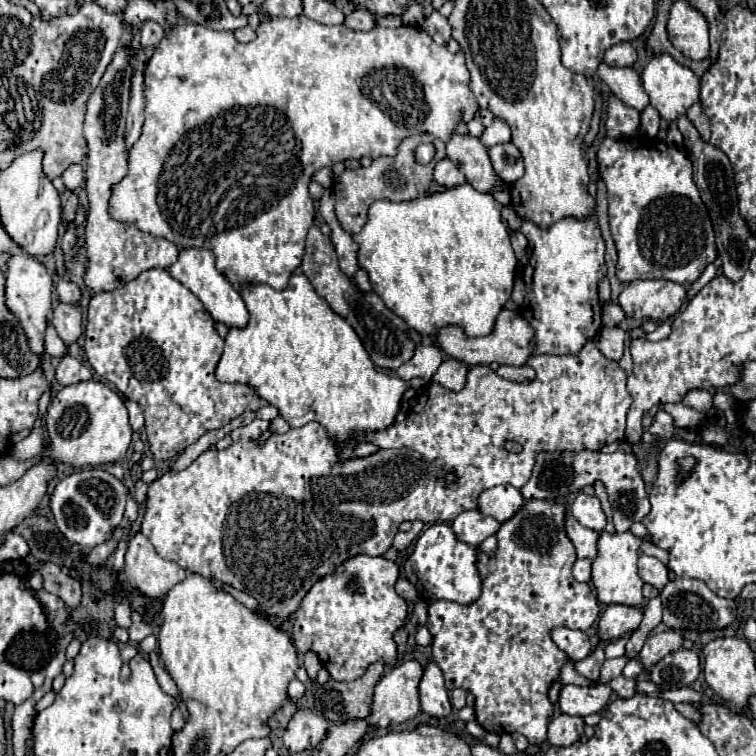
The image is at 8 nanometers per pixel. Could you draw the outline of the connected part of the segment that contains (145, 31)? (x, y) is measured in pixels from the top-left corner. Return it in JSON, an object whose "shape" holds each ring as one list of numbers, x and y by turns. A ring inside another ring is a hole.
{"shape":[[146,20,140,28,140,44,144,48,154,48,160,40,164,38,164,30,160,28,160,24]]}

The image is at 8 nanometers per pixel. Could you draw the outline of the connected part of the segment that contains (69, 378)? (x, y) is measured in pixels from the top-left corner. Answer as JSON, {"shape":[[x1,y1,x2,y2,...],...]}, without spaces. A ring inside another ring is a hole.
{"shape":[[70,354,62,356,58,368,56,368,56,382,60,386,70,386,82,380,92,380,92,370,88,366,84,366,82,362,78,362,76,358,72,358]]}

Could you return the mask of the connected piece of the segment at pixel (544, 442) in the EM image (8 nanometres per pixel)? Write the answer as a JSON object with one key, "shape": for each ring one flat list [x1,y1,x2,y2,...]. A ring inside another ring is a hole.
{"shape":[[588,342,578,354,572,354,572,356,530,356,528,358,528,364,536,370,536,378,528,384,518,384,518,382,510,382,510,380,504,380,500,378,494,370,490,370,490,366,474,366,470,368,468,372,468,382,466,386,460,390,460,392,452,392,452,390,444,390,440,384,436,382,430,382,428,386,424,386,420,392,418,392,418,398,416,398,416,406,408,412,406,418,402,418,400,422,394,422,390,428,386,430,378,430,378,432,352,432,350,434,350,442,342,444,340,440,336,438,330,438,324,430,324,426,320,426,318,422,308,422,306,426,302,428,292,428,288,430,286,434,276,434,272,432,270,440,260,448,258,444,254,444,254,438,268,430,270,428,270,422,268,420,252,420,250,424,238,428,232,432,234,436,234,442,232,446,228,446,226,450,216,450,216,448,210,448,206,450,204,454,200,454,186,470,182,472,166,472,164,476,160,476,156,482,150,484,148,488,148,498,146,498,146,506,144,506,144,520,142,520,142,534,150,538,150,542,154,544,156,552,166,558,166,560,172,560,176,564,180,564,184,570,188,572,198,572,202,574,204,578,210,578,210,580,216,580,216,582,222,582,222,584,230,584,232,588,236,590,242,590,250,596,254,596,260,606,268,612,268,614,274,614,278,616,278,622,286,620,292,612,298,610,302,598,306,596,306,592,310,590,310,586,314,582,318,582,320,578,324,578,326,574,334,572,336,566,340,566,342,562,346,562,348,558,352,556,358,556,358,554,368,554,368,556,382,556,390,546,392,546,392,538,396,536,398,532,398,526,406,520,414,522,414,520,420,520,424,524,436,524,436,522,452,522,458,514,462,514,464,510,476,510,478,508,478,502,476,498,480,496,482,490,488,490,488,488,494,488,494,486,500,486,500,484,510,484,514,488,522,488,528,478,530,478,530,472,532,472,532,466,534,466,534,456,536,452,540,450,572,450,572,452,580,452,584,448,588,450,598,450,606,444,612,444,612,442,622,442,624,440,624,430,626,430,626,416,628,416,628,410,632,406,632,396,630,392,626,390,626,372,624,368,614,362,614,360,608,360,598,348,594,342],[360,442,372,442,374,446,378,446,378,452,366,456,366,458,340,458,340,448,350,448,354,450],[506,442,522,442,524,450,520,454,512,454,504,448],[454,474,454,480,452,484,446,484,446,478]]}

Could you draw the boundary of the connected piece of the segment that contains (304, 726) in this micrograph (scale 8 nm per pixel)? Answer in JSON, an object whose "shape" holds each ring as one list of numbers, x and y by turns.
{"shape":[[300,708,288,722,284,730,284,746,290,752,300,752,304,748,316,746,328,728,328,720,324,720,322,714,312,712,310,708]]}

